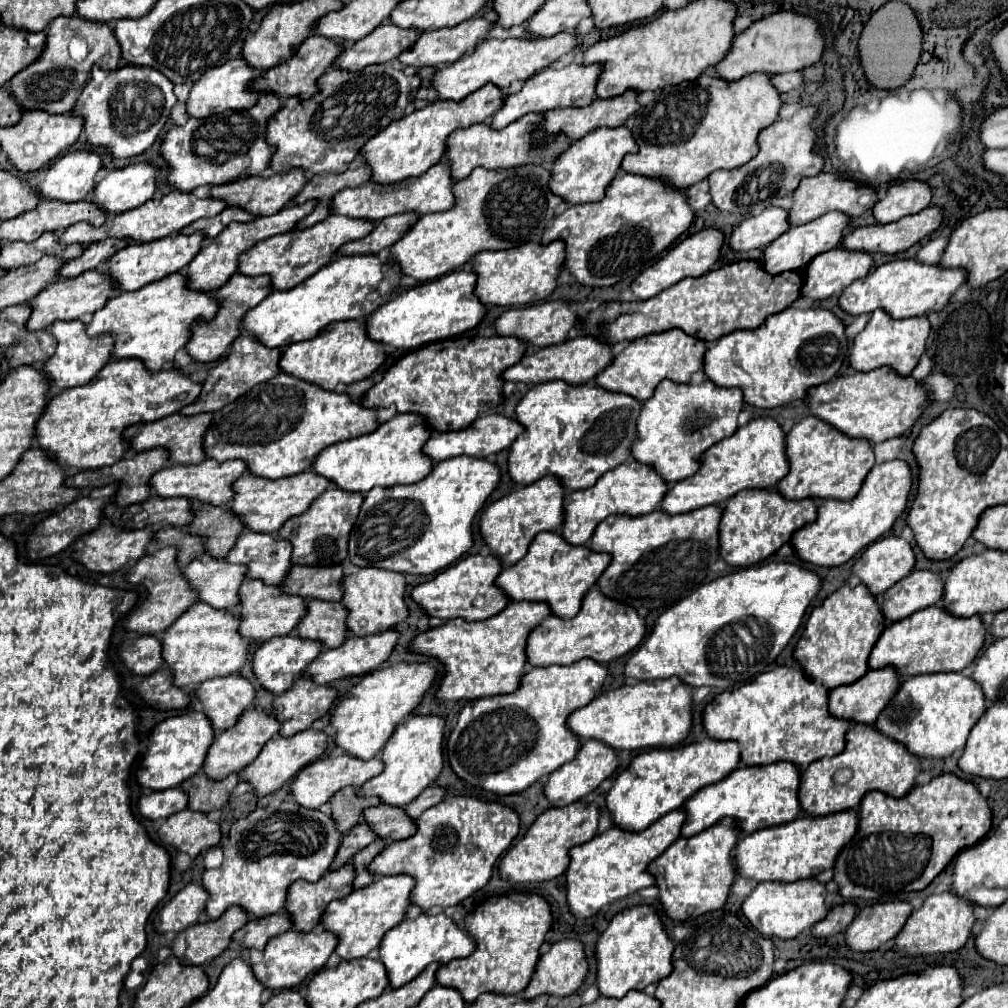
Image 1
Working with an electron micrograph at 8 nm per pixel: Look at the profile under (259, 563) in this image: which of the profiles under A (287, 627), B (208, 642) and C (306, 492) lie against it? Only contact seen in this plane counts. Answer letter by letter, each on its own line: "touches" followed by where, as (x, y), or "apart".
A: touches (263, 581)
B: apart
C: touches (259, 531)

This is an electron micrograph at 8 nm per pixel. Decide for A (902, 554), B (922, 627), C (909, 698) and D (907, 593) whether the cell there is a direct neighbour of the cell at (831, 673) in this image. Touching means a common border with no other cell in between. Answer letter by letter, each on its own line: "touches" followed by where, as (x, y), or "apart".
A: touches (868, 588)
B: touches (875, 644)
C: apart
D: touches (881, 610)

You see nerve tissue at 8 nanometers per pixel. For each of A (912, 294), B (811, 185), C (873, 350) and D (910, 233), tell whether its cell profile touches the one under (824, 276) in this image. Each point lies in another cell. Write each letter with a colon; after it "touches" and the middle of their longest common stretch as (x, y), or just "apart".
A: touches (856, 280)
B: apart
C: apart
D: touches (856, 250)

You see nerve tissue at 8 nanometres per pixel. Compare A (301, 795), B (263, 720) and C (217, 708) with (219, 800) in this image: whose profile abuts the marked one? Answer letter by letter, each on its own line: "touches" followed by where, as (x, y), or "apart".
A: apart
B: touches (219, 779)
C: apart

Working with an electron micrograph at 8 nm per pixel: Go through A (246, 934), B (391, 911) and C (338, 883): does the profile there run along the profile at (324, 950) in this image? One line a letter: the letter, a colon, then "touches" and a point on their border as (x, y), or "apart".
A: touches (276, 935)
B: touches (335, 934)
C: touches (307, 931)

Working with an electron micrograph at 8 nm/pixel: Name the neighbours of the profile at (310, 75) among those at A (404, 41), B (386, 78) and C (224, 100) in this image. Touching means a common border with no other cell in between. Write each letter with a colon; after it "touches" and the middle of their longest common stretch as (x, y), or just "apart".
A: touches (339, 55)
B: touches (318, 87)
C: touches (254, 78)

